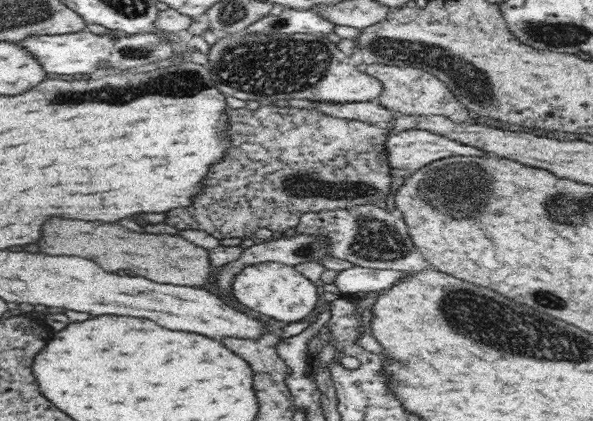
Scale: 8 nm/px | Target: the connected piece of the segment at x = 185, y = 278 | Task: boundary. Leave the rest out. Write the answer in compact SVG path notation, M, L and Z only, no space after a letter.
M53 217L45 223L43 233L49 233L47 237L53 237L53 241L49 241L47 237L41 237L37 241L37 247L43 255L87 257L99 263L109 273L129 271L129 273L135 273L137 277L145 277L155 283L173 283L173 285L197 288L210 281L209 273L213 271L209 269L205 249L199 249L185 239L175 239L167 235L155 235L155 237L141 235L141 233L121 229L121 225L115 225L115 223L71 221L71 219Z

